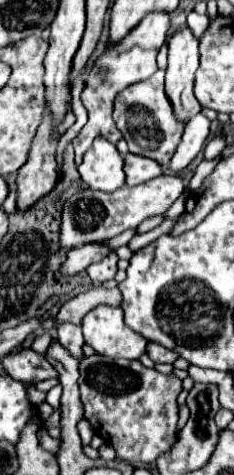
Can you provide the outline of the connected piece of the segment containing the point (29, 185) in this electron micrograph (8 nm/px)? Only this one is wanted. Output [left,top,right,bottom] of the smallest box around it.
[16,104,76,210]

